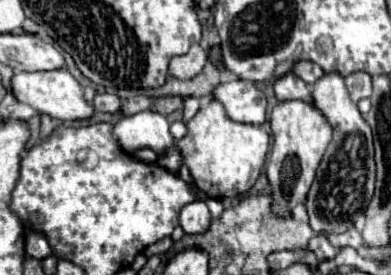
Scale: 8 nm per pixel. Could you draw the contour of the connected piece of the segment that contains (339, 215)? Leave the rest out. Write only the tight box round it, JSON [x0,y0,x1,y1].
[307,72,375,234]

